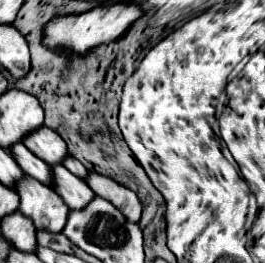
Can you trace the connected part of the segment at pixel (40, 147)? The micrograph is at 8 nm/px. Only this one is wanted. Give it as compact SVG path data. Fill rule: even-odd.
M41 126L37 134L29 134L29 138L25 138L23 144L29 146L33 154L37 154L41 160L49 164L61 164L69 156L67 142L57 132L49 130L47 126Z

